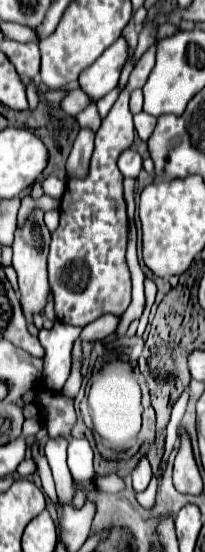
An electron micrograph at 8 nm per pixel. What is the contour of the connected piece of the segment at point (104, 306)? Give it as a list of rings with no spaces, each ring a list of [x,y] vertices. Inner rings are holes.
[[[170,23],[158,27],[154,45],[140,57],[128,85],[96,131],[88,175],[84,179],[66,179],[66,191],[60,205],[60,227],[52,233],[48,253],[48,283],[56,301],[56,319],[62,323],[84,327],[106,313],[120,317],[130,305],[130,271],[124,257],[128,217],[126,201],[122,197],[124,177],[116,167],[116,155],[120,155],[124,147],[130,147],[134,139],[134,123],[128,109],[130,93],[144,87],[156,61],[156,43],[164,37],[174,35],[176,31],[178,27],[172,27]]]

